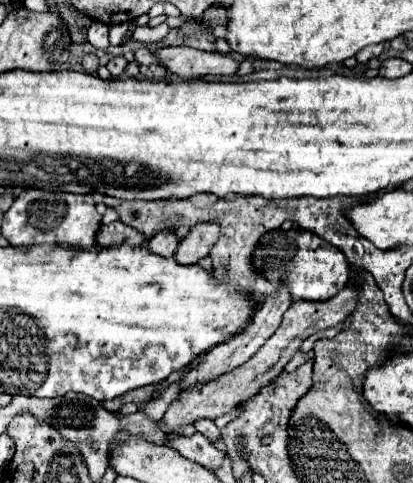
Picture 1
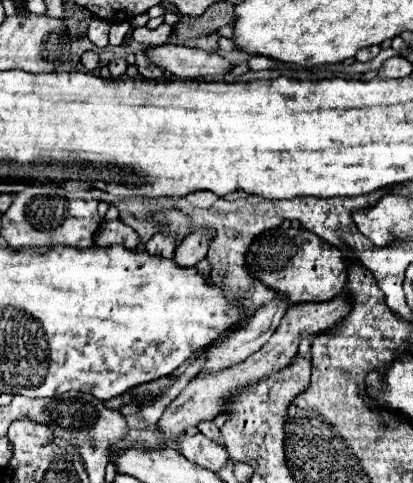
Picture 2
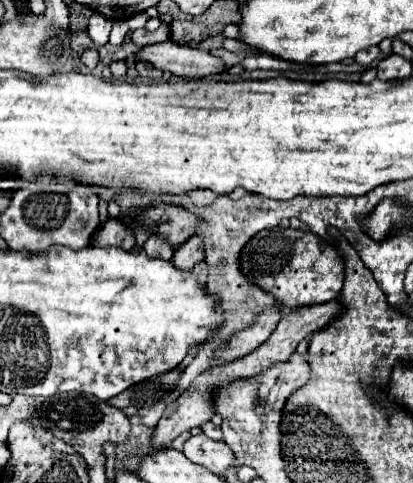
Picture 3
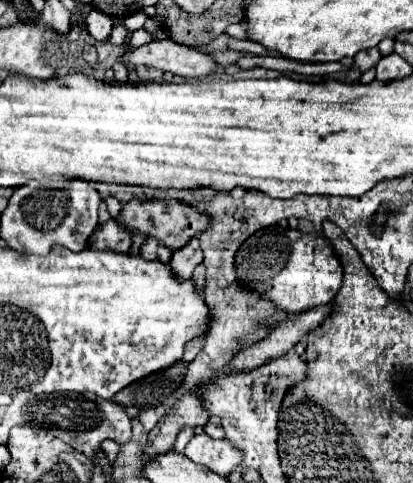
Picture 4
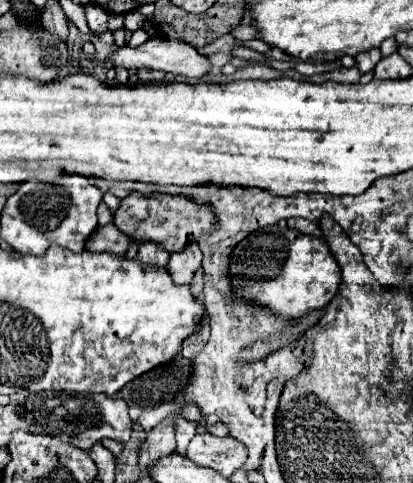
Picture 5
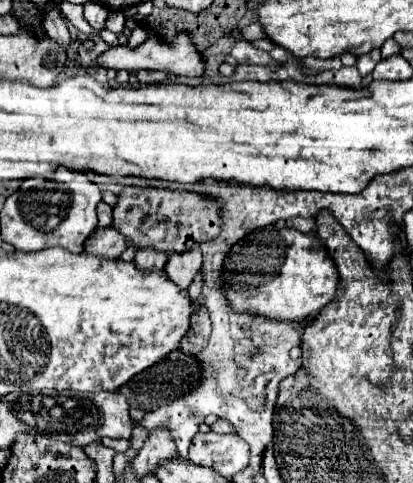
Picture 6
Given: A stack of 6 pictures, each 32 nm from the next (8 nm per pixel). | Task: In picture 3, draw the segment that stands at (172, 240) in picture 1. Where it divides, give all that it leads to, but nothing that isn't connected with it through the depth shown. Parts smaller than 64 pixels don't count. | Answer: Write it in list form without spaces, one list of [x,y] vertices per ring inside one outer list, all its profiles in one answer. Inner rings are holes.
[[[150,236],[144,244],[144,252],[146,256],[152,256],[152,258],[162,258],[162,260],[170,260],[172,254],[174,254],[174,248],[168,246],[162,238],[158,236]]]

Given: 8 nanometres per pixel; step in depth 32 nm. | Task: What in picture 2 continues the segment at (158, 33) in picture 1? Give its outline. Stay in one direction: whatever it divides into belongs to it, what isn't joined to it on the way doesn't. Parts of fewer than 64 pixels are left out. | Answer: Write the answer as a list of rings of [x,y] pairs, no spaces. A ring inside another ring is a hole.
[[[162,24],[160,28],[156,30],[148,30],[148,28],[136,28],[132,32],[132,38],[144,46],[158,46],[158,44],[164,44],[170,36],[172,28],[168,24]]]

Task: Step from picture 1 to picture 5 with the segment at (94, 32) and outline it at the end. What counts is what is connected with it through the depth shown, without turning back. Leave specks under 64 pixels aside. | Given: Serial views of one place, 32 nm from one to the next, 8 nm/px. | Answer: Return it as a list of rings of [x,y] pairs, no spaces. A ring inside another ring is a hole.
[[[90,4],[86,6],[86,20],[88,20],[88,26],[94,34],[102,34],[106,32],[106,22],[108,22],[108,12],[104,12],[102,8],[96,8],[96,4]]]

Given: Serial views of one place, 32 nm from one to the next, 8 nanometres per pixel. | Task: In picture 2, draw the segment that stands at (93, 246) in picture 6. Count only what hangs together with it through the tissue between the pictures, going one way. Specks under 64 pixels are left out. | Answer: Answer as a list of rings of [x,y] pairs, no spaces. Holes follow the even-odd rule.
[[[112,220],[112,222],[102,222],[96,236],[94,236],[94,244],[96,246],[130,246],[136,248],[138,246],[138,234],[128,228],[124,222],[120,220]]]

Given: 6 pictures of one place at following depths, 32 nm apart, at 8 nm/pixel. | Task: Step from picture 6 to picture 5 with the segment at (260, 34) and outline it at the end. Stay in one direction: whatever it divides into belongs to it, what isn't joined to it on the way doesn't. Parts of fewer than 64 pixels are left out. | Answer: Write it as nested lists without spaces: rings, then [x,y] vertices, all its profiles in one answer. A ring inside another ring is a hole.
[[[250,24],[250,26],[236,26],[236,28],[232,28],[232,32],[230,32],[234,38],[238,38],[238,40],[254,40],[254,38],[258,38],[258,28],[254,26],[254,24]]]

